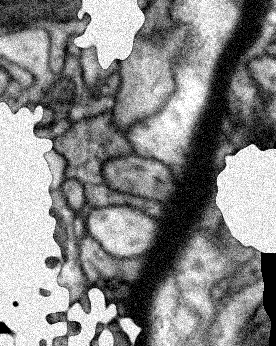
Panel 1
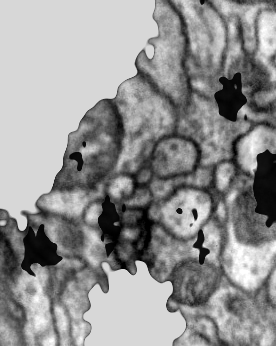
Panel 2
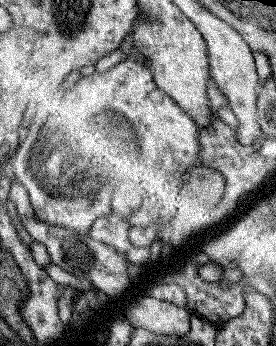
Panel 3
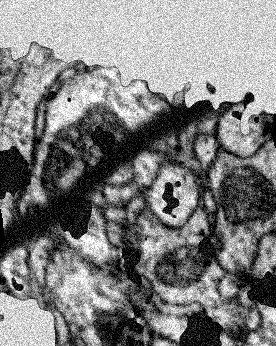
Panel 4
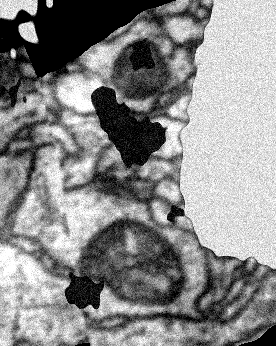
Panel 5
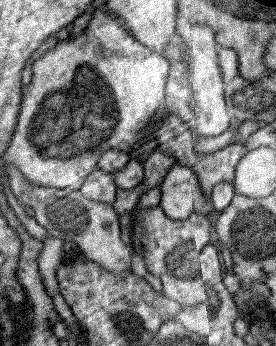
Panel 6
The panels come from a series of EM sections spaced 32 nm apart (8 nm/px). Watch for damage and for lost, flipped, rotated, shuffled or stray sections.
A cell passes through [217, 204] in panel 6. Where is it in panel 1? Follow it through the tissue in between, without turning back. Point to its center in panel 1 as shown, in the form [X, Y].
[74, 193]

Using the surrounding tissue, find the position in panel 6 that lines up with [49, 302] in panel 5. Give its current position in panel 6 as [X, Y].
[21, 22]

